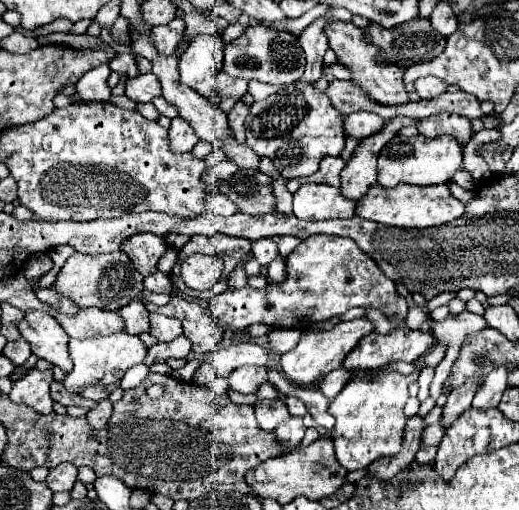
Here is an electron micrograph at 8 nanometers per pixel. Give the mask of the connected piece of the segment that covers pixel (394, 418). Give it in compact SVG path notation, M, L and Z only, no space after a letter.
M377 372L375 376L353 378L331 402L331 414L337 424L333 428L335 456L347 470L367 468L381 456L393 456L401 448L407 416L403 412L407 402L407 386L413 376L401 376L399 372Z

